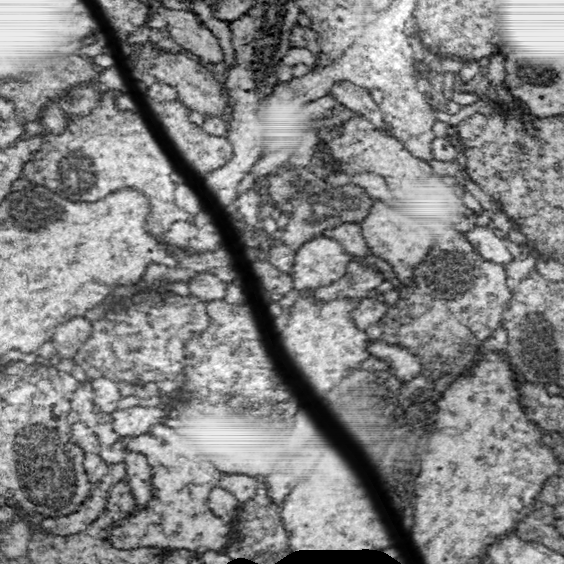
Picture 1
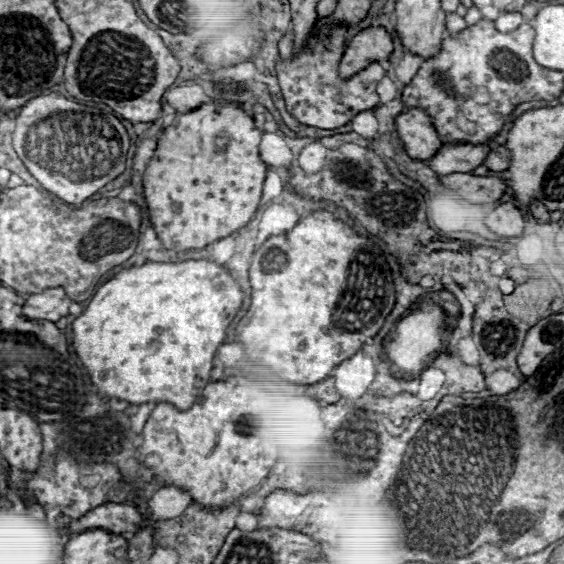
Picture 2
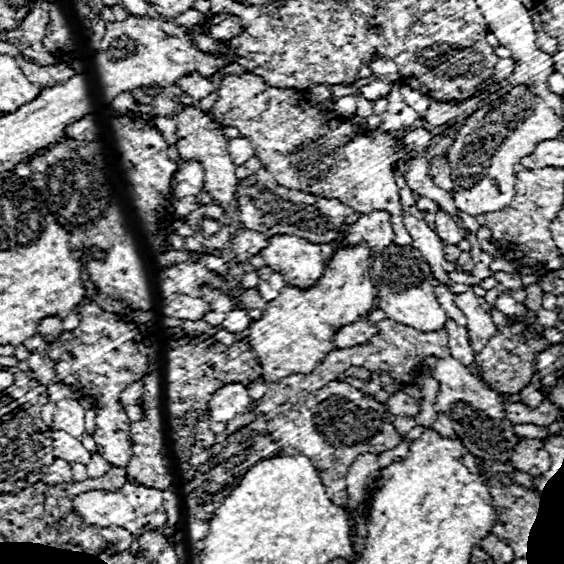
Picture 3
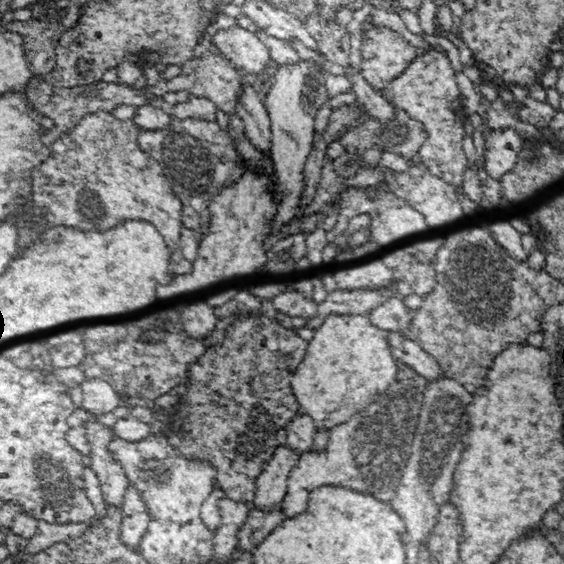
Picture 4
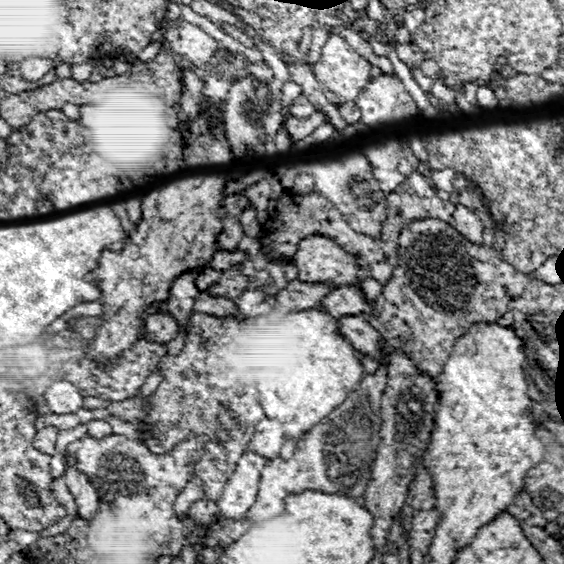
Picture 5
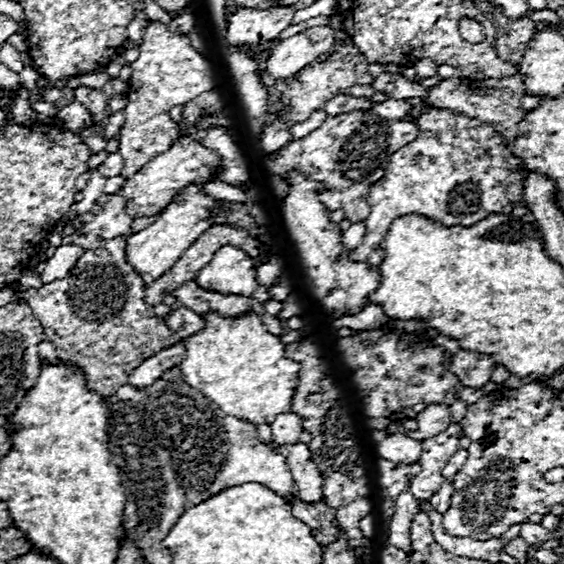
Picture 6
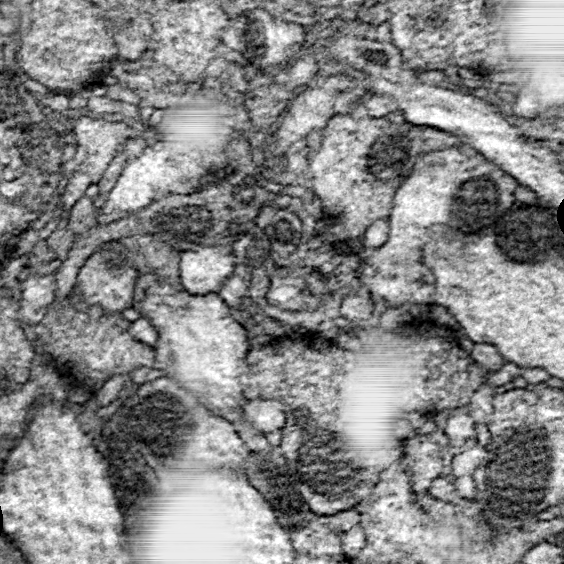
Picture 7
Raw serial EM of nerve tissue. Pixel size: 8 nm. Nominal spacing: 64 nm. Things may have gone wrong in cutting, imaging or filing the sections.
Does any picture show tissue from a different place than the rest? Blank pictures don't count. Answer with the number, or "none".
2

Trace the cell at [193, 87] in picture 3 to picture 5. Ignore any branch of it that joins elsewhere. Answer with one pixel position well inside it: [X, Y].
[198, 47]

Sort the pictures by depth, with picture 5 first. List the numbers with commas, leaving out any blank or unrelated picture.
5, 4, 6, 1, 7, 3

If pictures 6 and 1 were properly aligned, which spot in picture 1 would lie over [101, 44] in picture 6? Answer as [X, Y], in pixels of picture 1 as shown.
[440, 25]

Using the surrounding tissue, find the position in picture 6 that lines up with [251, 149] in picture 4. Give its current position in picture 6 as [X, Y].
[288, 143]

